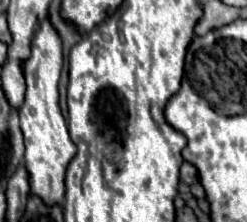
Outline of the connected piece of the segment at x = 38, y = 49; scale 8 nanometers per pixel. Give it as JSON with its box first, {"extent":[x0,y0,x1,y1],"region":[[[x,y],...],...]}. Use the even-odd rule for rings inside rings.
{"extent":[19,21,77,205],"region":[[[43,21],[39,31],[31,41],[31,57],[25,65],[25,79],[27,79],[27,95],[25,103],[19,109],[21,131],[25,139],[25,167],[31,179],[31,191],[39,195],[47,205],[63,205],[65,197],[65,171],[69,161],[75,157],[77,147],[73,145],[67,123],[59,109],[59,73],[61,73],[63,53],[61,53],[61,39],[51,27],[49,21]]]}

